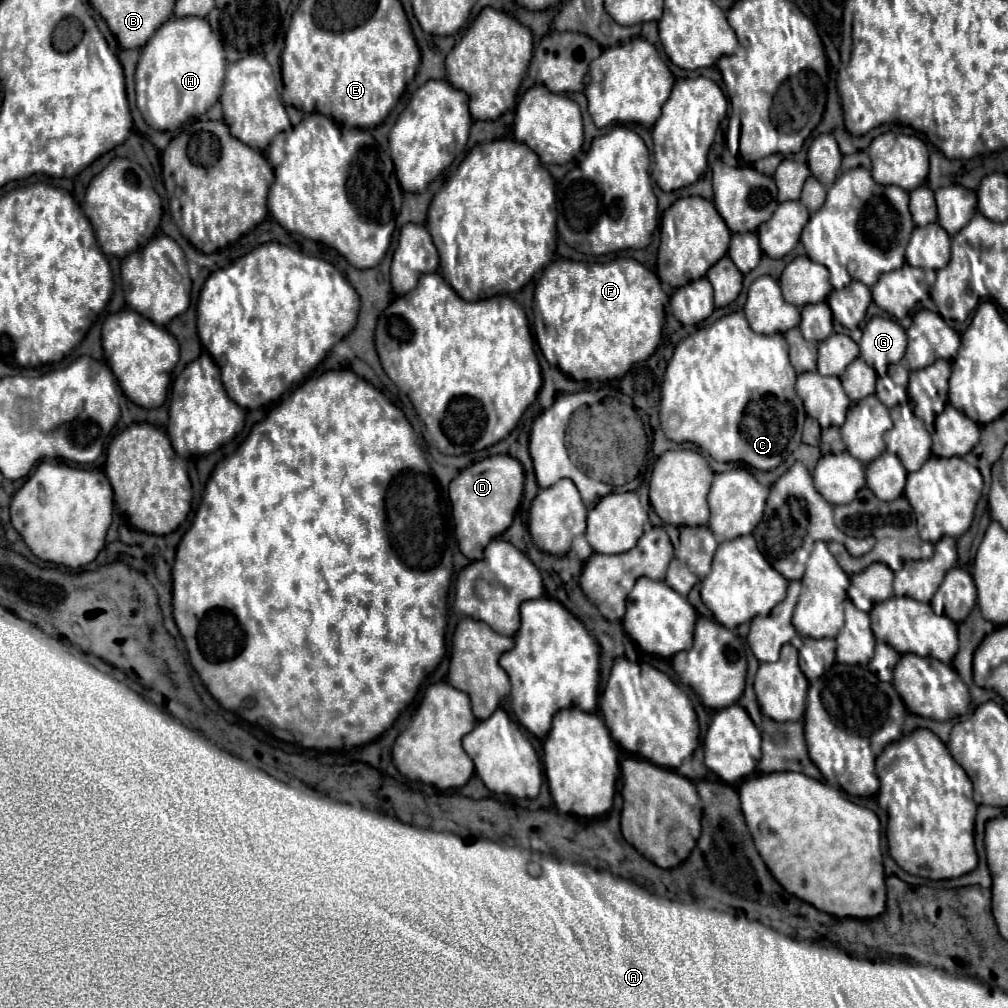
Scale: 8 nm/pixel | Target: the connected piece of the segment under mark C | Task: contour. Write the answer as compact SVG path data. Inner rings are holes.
M732 312L678 342L662 380L662 430L674 442L698 444L716 462L742 460L758 470L774 470L802 442L802 424L806 412L794 390L794 382L796 372L788 360L784 336L756 334L748 326L744 312Z

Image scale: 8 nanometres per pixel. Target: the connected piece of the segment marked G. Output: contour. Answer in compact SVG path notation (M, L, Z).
M874 316L860 340L860 358L870 364L878 376L884 376L890 364L898 364L906 352L906 332L904 328L892 320Z

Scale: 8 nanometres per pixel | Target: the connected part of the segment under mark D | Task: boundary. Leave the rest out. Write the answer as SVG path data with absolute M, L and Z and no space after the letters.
M508 454L492 456L460 470L460 474L450 482L450 502L456 522L456 538L460 552L468 560L482 560L486 544L500 536L515 517L524 486L524 472L516 458Z

